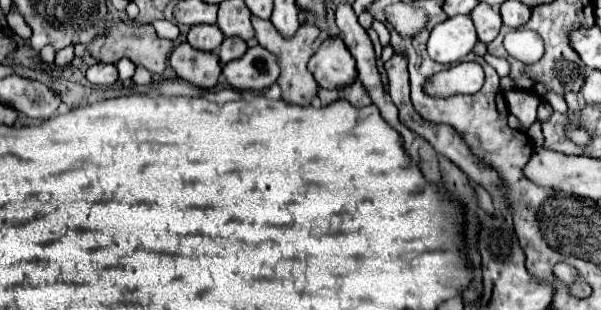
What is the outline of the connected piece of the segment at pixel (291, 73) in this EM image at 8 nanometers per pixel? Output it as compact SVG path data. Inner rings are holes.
M252 16L252 26L256 30L256 38L260 42L260 46L264 46L266 50L274 52L278 56L278 62L280 62L280 68L282 68L282 74L280 74L280 88L282 88L282 98L290 104L310 104L310 100L316 96L316 90L318 90L318 84L314 80L314 76L308 72L306 64L310 60L310 56L314 54L312 50L312 44L314 40L320 36L318 34L318 26L312 24L312 22L304 22L300 24L300 28L296 30L296 34L292 38L284 38L274 26L270 20L262 20L262 18L256 18Z

